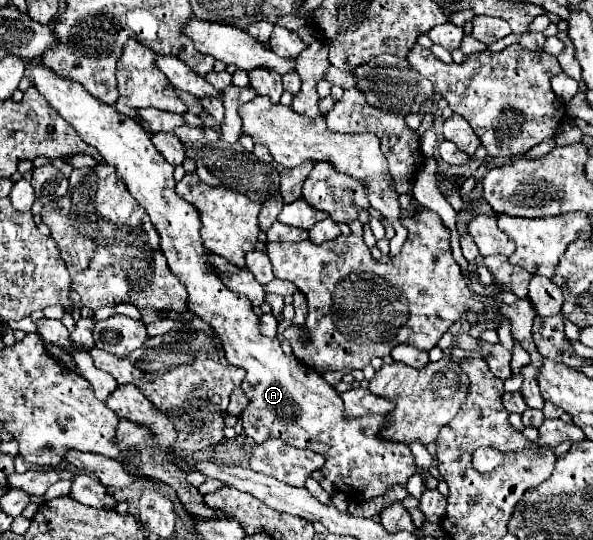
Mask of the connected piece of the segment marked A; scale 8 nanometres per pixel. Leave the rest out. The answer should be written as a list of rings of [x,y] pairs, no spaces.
[[[27,63],[25,77],[31,79],[33,87],[85,143],[97,147],[105,163],[117,167],[117,173],[125,181],[129,193],[139,201],[155,225],[161,237],[159,247],[171,273],[187,287],[189,313],[211,325],[223,343],[225,359],[231,365],[245,369],[245,379],[241,383],[241,389],[249,399],[249,405],[241,413],[241,427],[245,435],[257,443],[267,437],[277,437],[293,447],[321,453],[325,457],[325,465],[321,469],[323,475],[351,501],[369,501],[385,495],[393,485],[405,485],[407,479],[417,473],[415,459],[405,443],[379,437],[387,423],[385,417],[363,415],[359,419],[349,419],[337,391],[313,369],[301,365],[293,355],[285,355],[277,337],[265,337],[259,331],[259,315],[253,313],[249,299],[229,291],[211,271],[209,257],[199,235],[201,221],[197,209],[175,193],[175,167],[165,163],[165,157],[155,149],[147,131],[139,127],[137,121],[119,115],[115,107],[89,95],[81,83],[63,79],[41,63]]]

